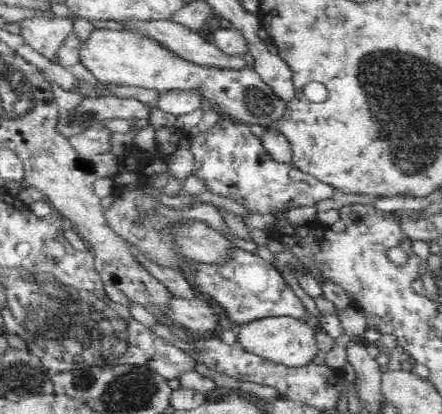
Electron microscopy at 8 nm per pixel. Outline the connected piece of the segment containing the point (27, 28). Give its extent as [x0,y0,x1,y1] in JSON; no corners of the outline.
[18,16,77,61]

